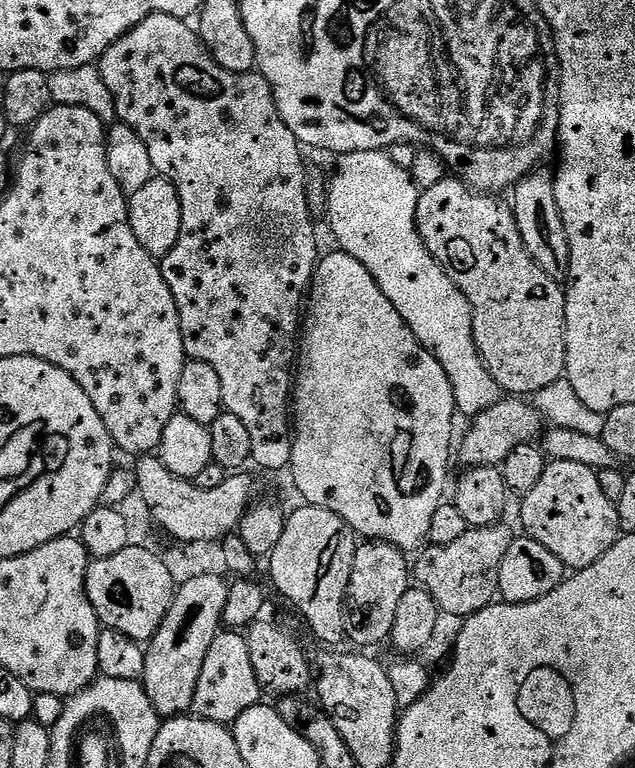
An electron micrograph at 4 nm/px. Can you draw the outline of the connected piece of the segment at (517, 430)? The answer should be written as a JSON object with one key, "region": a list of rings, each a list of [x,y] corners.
{"region":[[[502,398],[490,410],[471,417],[468,433],[458,440],[458,460],[464,463],[465,469],[495,468],[503,464],[504,459],[515,448],[531,444],[541,439],[546,424],[540,413],[524,398]]]}

